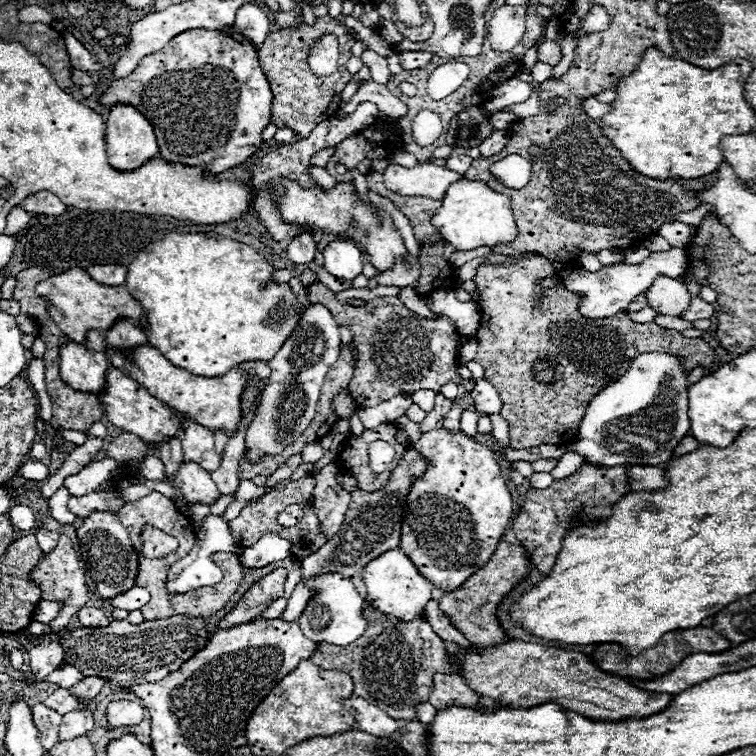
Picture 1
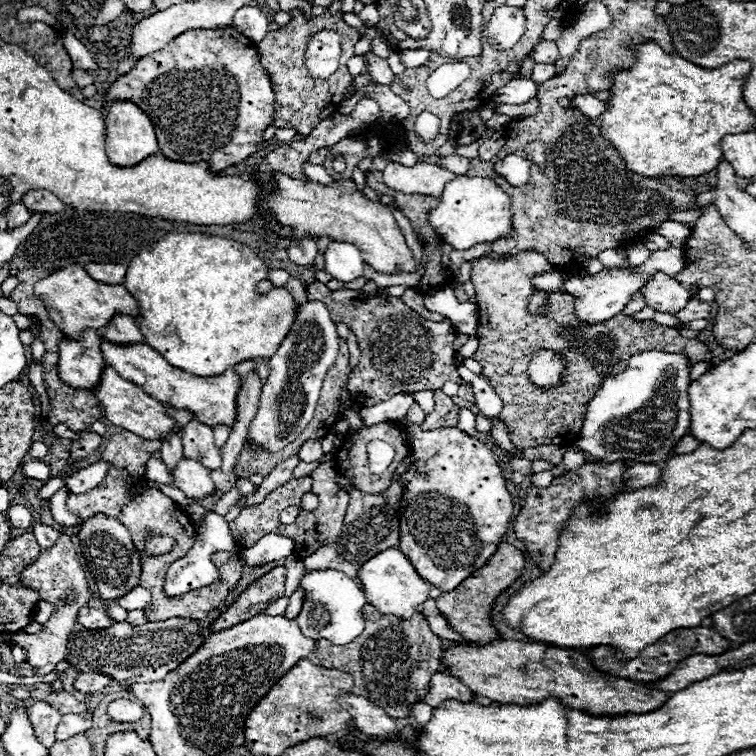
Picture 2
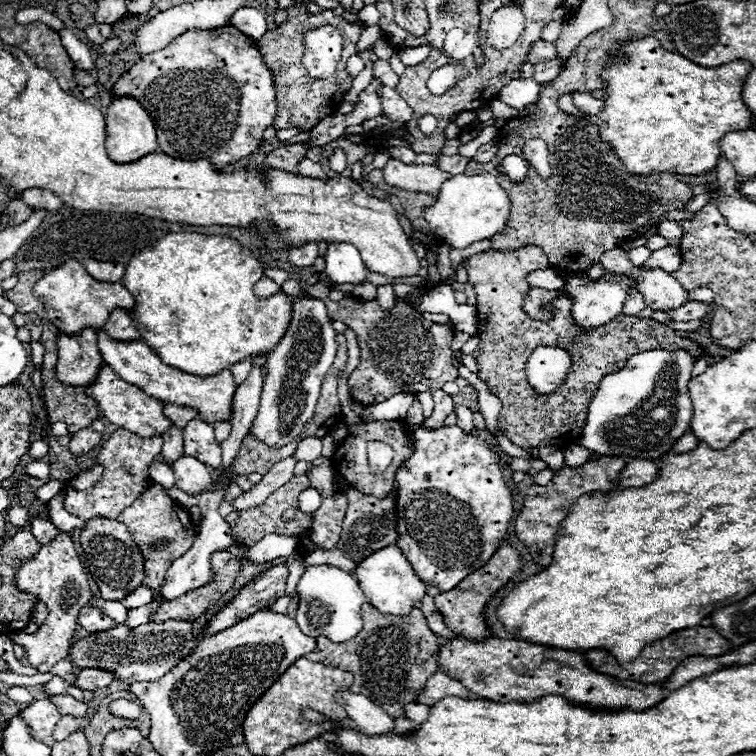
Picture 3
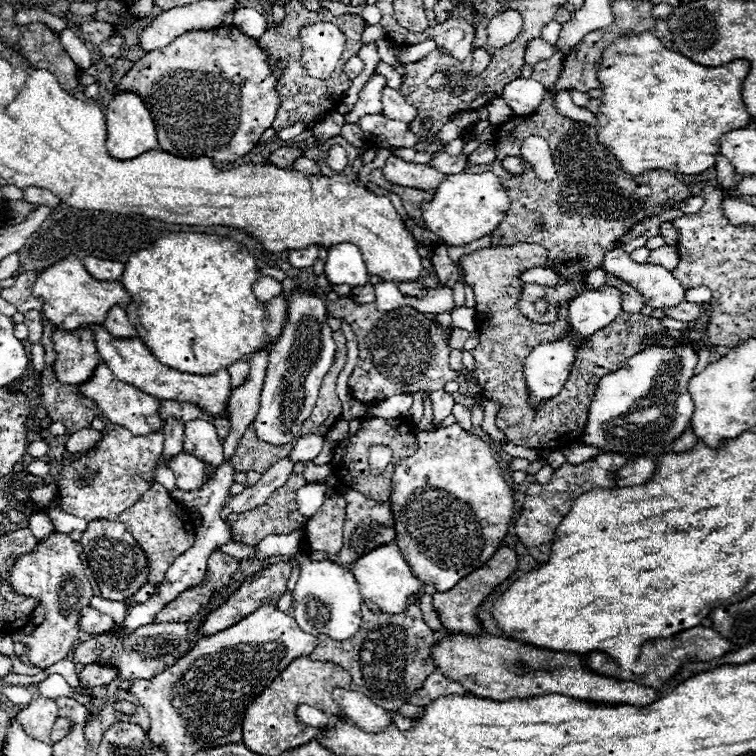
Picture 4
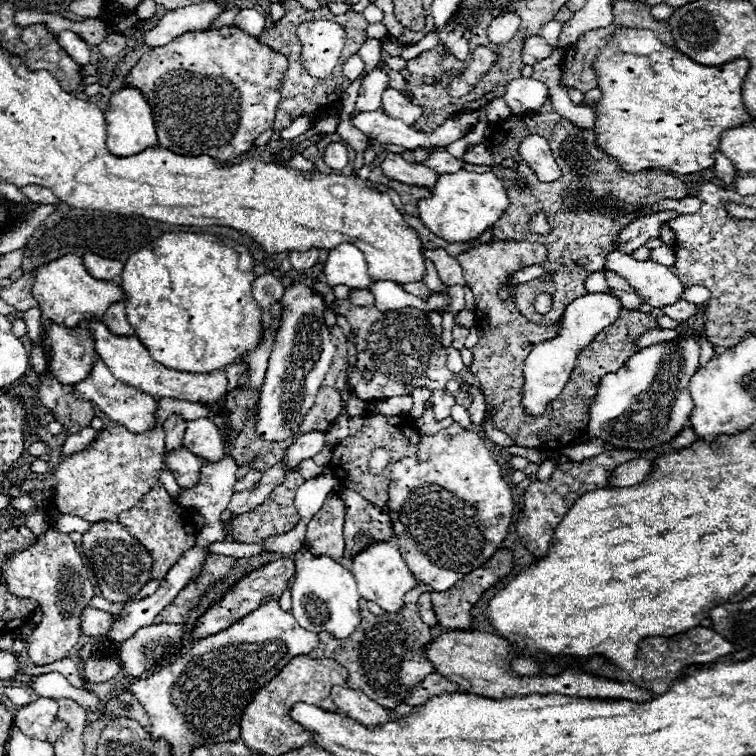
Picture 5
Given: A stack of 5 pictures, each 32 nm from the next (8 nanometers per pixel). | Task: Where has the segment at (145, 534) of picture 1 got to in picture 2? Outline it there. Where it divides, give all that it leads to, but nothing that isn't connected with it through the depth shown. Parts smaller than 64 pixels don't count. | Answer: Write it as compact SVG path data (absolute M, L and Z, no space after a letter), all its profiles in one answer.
M156 536L156 538L148 540L146 552L148 552L148 554L162 554L162 552L168 552L174 544L176 544L174 538L168 538L168 536Z

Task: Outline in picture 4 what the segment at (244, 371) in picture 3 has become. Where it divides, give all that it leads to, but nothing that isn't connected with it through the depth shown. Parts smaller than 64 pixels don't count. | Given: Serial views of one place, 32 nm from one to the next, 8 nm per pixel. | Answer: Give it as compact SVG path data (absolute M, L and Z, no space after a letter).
M240 360L240 362L230 364L228 374L230 374L230 384L232 384L232 388L240 386L240 384L244 382L244 378L248 376L248 372L250 372L250 364L248 364L246 360Z

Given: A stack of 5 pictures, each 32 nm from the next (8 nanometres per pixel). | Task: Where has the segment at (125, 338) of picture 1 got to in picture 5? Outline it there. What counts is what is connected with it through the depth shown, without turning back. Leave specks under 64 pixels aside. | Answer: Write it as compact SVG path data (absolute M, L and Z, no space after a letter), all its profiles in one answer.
M114 302L108 306L108 310L104 312L104 324L108 326L110 332L120 334L120 336L134 336L132 326L126 320L124 314L124 304L122 302Z

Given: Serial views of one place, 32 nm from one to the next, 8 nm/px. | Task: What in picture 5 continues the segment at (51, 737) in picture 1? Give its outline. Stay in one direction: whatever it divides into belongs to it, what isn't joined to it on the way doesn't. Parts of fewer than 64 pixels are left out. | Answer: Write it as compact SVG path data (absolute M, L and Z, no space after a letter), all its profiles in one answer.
M36 698L28 706L20 708L14 716L14 724L26 732L26 736L34 736L38 740L46 740L50 724L56 720L58 702L52 698Z

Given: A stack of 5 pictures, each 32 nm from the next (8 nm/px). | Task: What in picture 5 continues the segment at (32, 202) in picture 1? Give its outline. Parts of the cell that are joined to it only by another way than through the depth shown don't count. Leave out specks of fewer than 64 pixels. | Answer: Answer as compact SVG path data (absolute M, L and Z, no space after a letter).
M30 184L30 186L22 186L20 192L22 192L26 198L30 198L32 202L36 202L36 204L56 204L56 202L58 202L58 198L56 198L48 188L44 188L44 186Z

